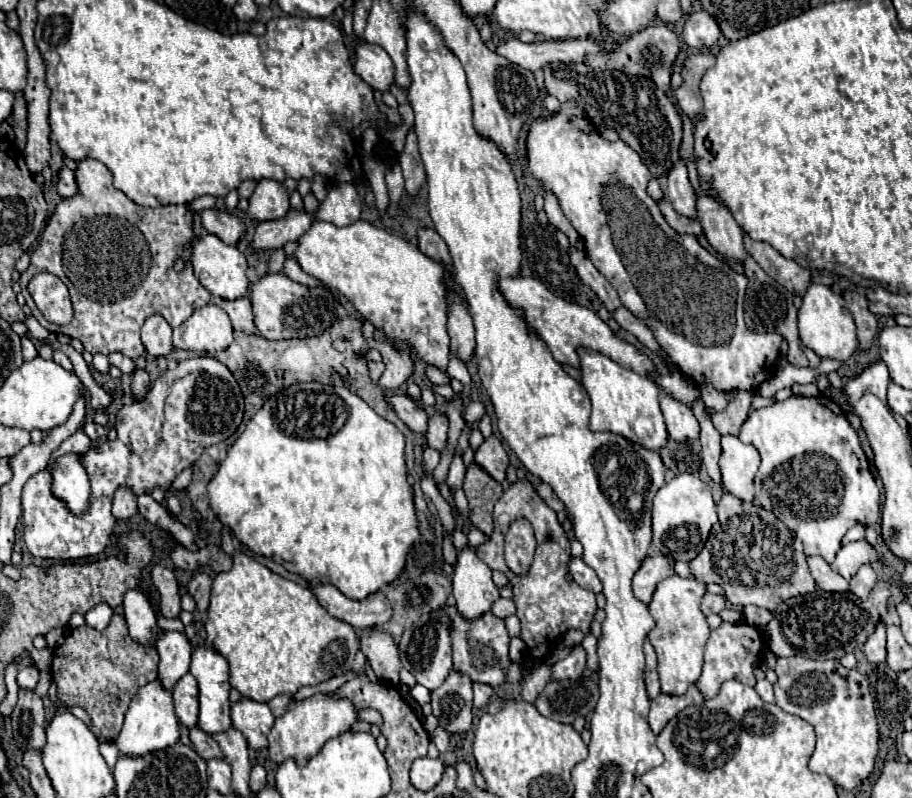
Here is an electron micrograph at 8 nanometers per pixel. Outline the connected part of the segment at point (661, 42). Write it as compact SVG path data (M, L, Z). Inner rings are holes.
M664 23L650 25L642 31L638 31L632 37L626 37L622 43L612 53L602 53L602 55L590 55L586 57L586 65L598 71L608 71L608 69L618 69L628 75L644 75L656 81L656 85L662 85L662 89L668 91L670 87L670 67L676 61L676 55L680 51L680 43L674 31L670 31Z

